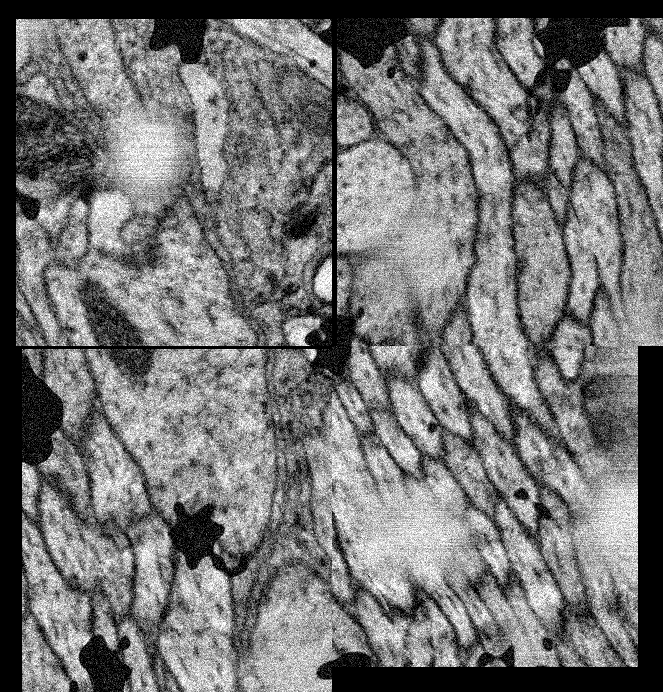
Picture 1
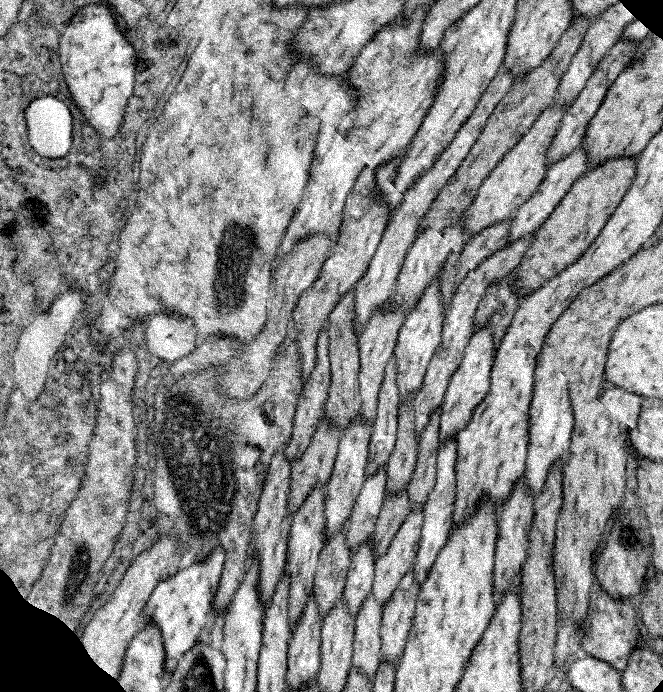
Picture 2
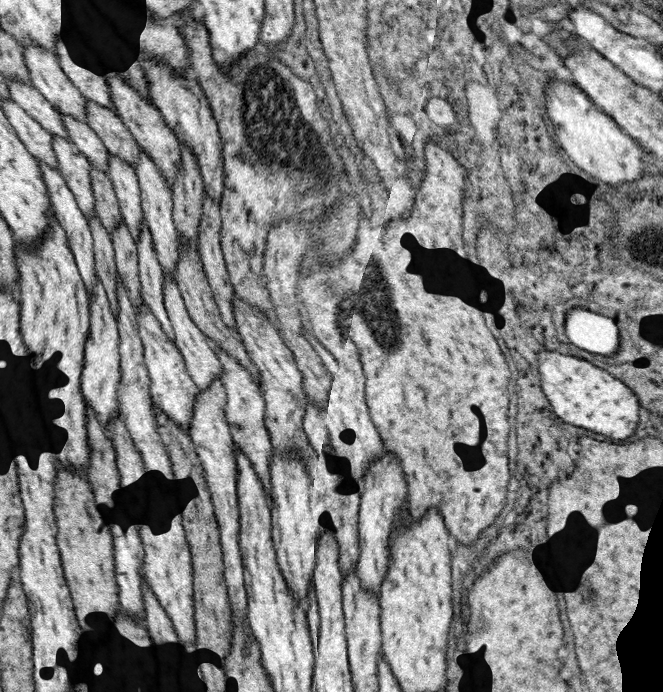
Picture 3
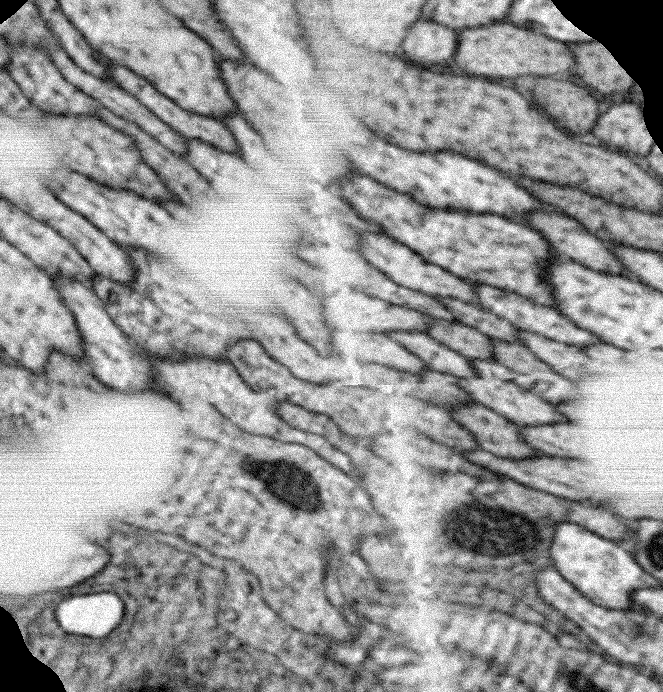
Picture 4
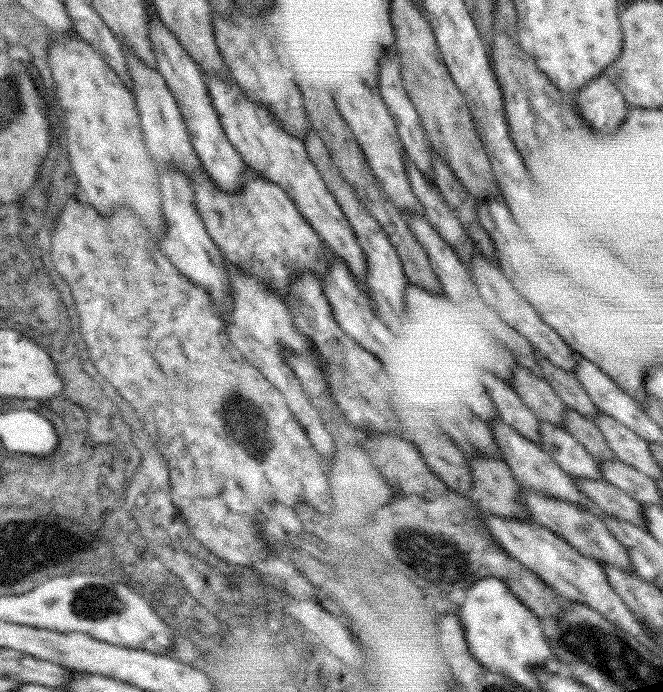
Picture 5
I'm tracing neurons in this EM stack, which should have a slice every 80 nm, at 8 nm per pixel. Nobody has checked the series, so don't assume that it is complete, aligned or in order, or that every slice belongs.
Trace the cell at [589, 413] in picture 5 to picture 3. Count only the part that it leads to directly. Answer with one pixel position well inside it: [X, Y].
[104, 260]

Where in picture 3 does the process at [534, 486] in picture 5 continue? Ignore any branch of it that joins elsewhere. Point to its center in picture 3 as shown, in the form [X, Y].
[155, 198]

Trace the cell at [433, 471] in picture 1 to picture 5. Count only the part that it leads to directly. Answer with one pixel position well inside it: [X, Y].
[644, 489]

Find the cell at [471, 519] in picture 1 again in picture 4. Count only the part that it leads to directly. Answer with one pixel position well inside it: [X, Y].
[554, 388]

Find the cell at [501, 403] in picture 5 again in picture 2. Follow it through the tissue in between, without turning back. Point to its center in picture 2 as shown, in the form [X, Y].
[381, 444]

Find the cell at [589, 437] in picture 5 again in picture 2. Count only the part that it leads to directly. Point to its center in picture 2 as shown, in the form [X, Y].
[395, 508]

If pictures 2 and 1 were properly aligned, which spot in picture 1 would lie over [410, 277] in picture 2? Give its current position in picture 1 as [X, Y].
[631, 73]

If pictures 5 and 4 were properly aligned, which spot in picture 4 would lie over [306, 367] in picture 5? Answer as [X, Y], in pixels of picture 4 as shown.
[320, 420]

